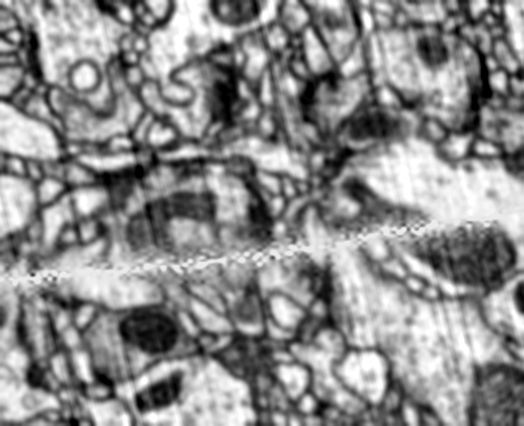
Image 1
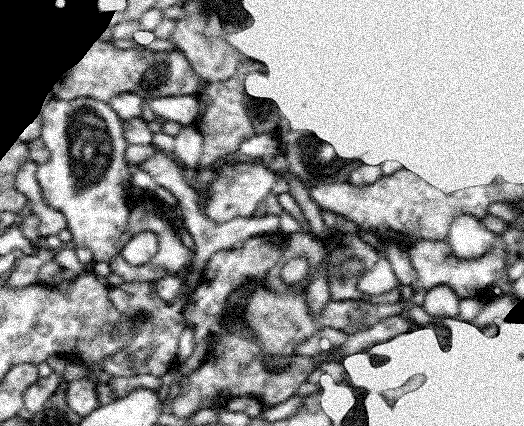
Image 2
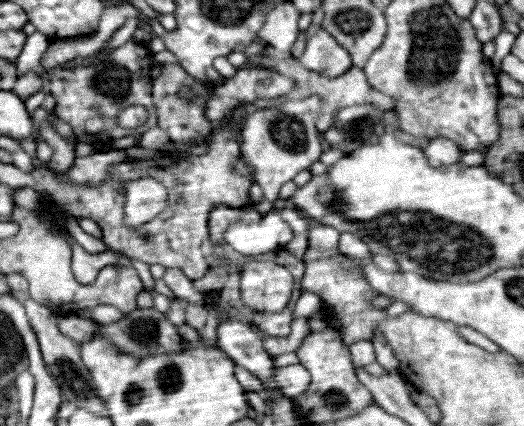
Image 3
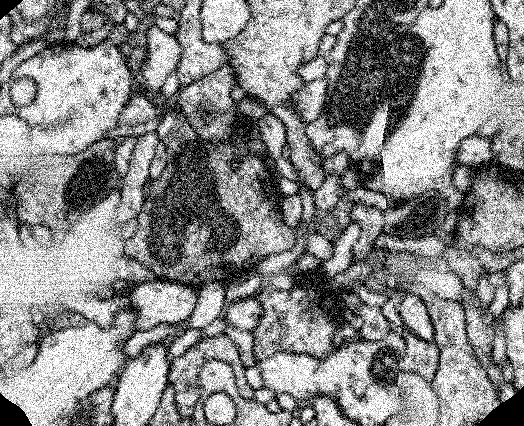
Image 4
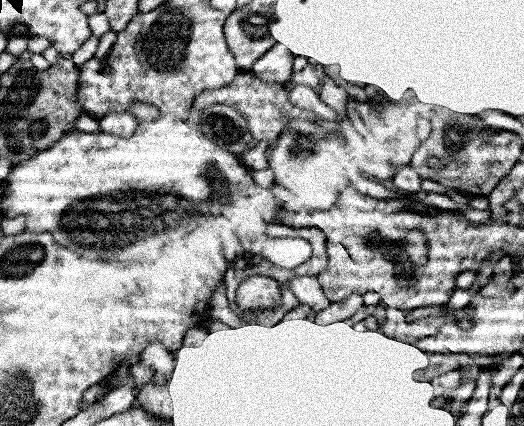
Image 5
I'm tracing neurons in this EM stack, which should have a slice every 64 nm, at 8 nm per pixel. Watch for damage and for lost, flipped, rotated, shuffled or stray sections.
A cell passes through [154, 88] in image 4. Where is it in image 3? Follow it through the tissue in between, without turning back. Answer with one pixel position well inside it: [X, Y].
[291, 381]

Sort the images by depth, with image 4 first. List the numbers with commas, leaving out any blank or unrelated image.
4, 1, 2, 5, 3

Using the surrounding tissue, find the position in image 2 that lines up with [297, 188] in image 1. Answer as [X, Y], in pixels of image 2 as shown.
[282, 190]

